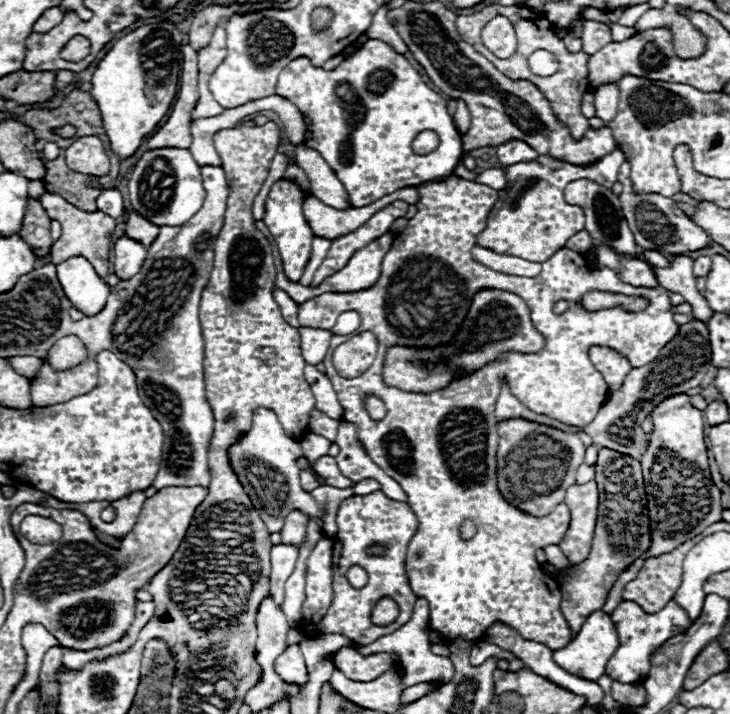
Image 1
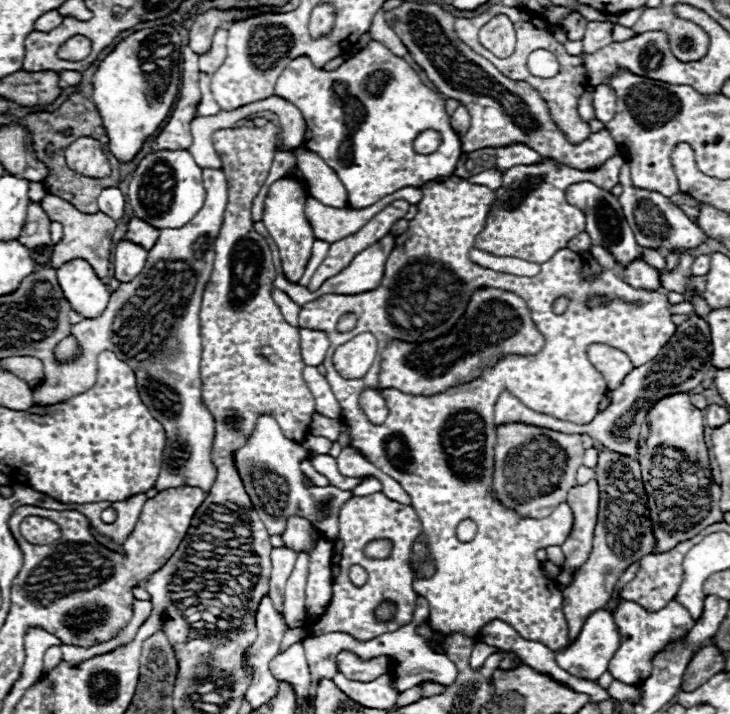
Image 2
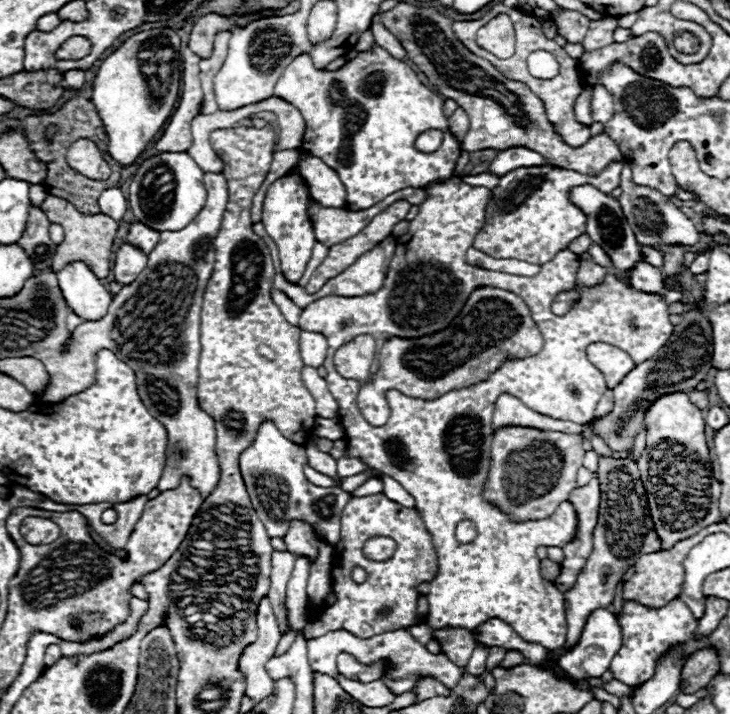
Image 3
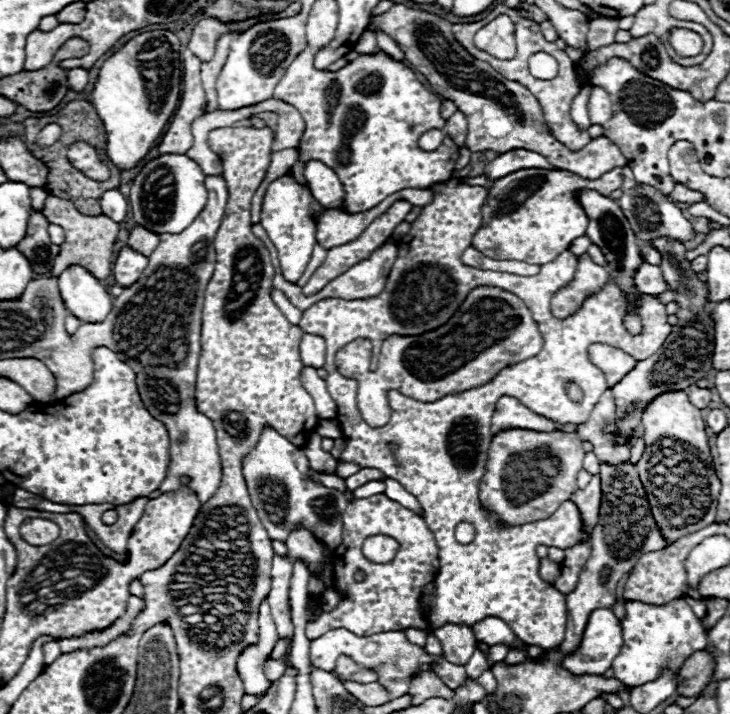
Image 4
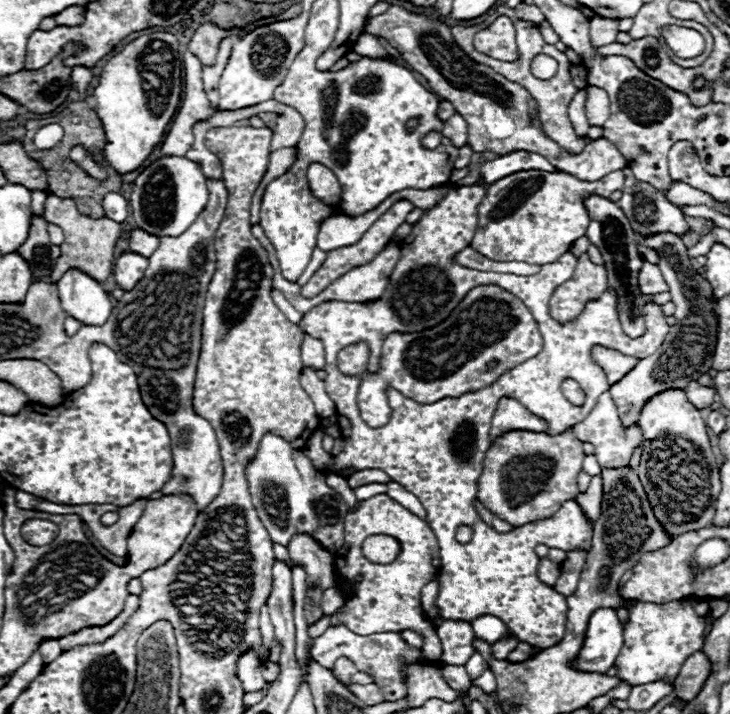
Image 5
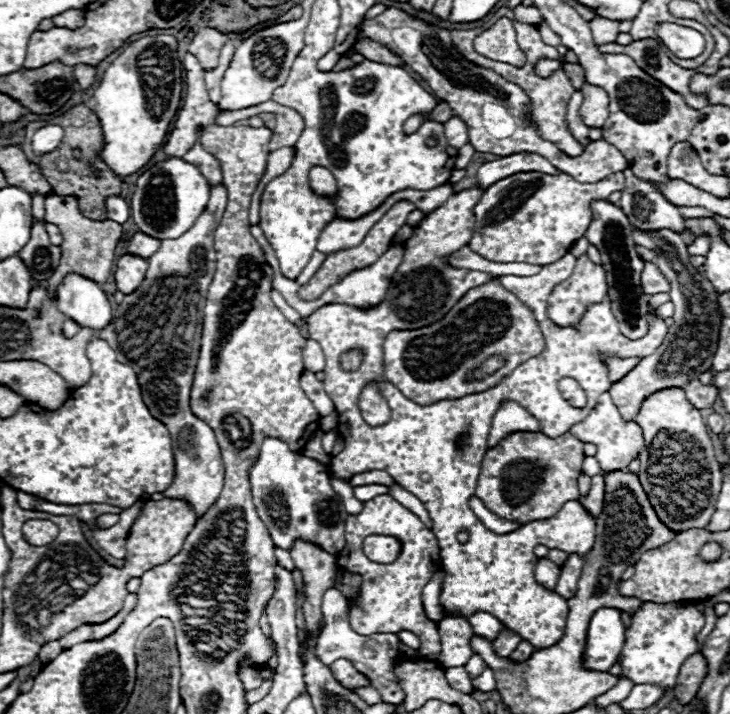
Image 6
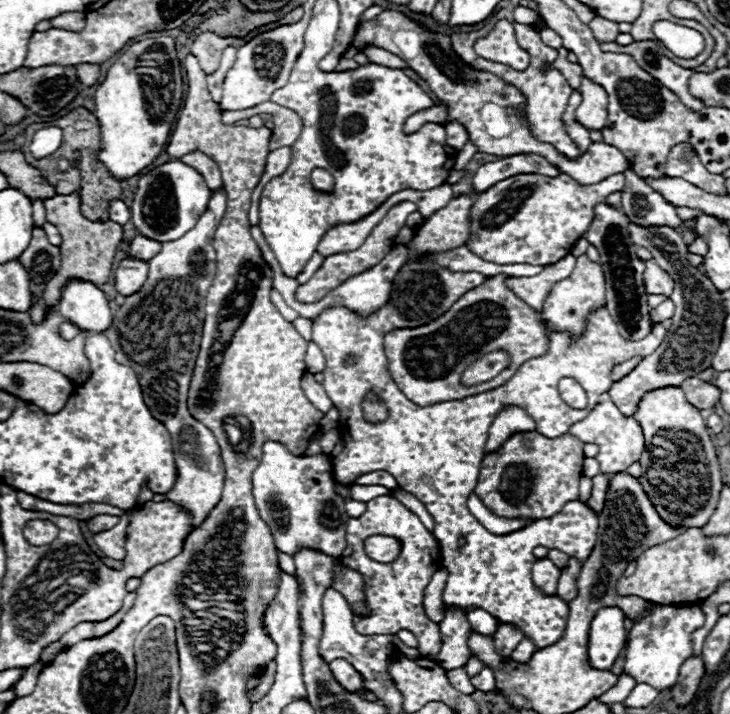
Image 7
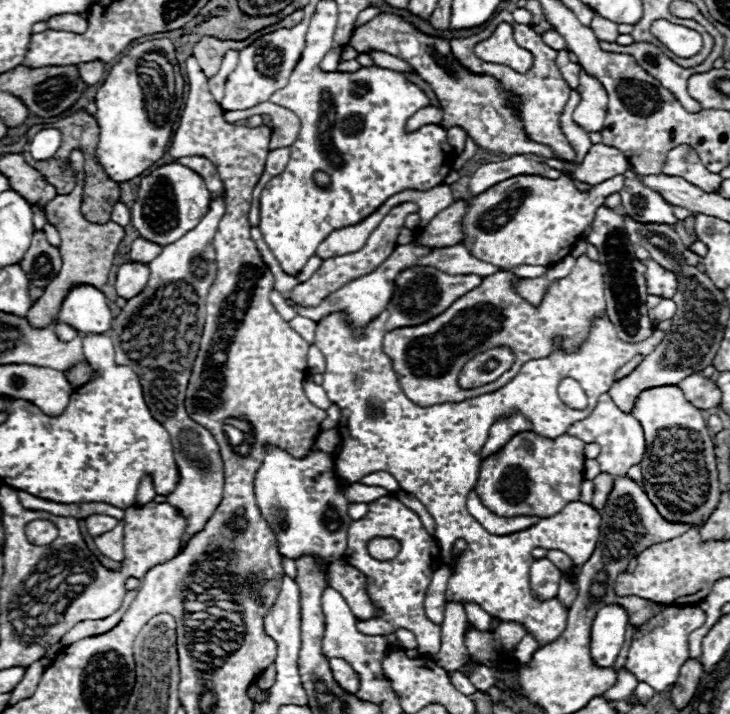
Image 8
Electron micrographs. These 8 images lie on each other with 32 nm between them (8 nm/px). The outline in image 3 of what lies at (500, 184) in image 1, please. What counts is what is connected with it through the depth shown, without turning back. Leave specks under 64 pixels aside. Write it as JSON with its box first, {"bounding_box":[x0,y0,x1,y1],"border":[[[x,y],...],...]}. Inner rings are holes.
{"bounding_box":[462,172,500,189],"border":[[[484,172],[475,176],[465,176],[462,180],[472,186],[484,186],[489,189],[495,188],[498,185],[500,177],[491,174],[490,172]]]}

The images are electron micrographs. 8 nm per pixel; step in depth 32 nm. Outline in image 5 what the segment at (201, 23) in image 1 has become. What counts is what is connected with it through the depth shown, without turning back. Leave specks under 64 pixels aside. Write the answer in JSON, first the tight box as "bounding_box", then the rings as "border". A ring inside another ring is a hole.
{"bounding_box":[188,24,226,66],"border":[[[202,24],[190,44],[188,44],[188,50],[194,52],[194,56],[198,56],[198,60],[204,64],[204,66],[212,66],[216,62],[216,54],[218,54],[218,46],[220,42],[226,38],[226,32],[216,28],[214,24]]]}

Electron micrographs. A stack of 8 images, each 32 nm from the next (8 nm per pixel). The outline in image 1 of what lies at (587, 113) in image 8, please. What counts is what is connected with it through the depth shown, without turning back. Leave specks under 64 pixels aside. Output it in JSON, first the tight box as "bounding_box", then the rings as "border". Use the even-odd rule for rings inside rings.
{"bounding_box":[594,84,618,122],"border":[[[612,84],[598,86],[594,92],[594,108],[600,120],[610,122],[618,112],[618,88],[614,88]]]}

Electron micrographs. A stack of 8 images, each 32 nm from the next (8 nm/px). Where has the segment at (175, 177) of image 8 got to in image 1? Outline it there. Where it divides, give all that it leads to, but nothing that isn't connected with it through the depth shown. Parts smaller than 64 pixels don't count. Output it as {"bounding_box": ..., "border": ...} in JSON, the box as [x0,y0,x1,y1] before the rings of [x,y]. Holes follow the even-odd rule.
{"bounding_box":[128,148,204,226],"border":[[[158,148],[146,152],[134,166],[128,182],[128,196],[134,212],[156,226],[182,226],[204,202],[200,166],[184,148]]]}

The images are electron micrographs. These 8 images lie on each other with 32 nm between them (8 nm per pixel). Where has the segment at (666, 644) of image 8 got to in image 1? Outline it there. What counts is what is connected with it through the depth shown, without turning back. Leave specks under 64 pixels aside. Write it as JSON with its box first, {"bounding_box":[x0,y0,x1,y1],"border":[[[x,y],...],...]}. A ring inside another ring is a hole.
{"bounding_box":[606,600,692,684],"border":[[[622,600],[618,604],[618,608],[612,612],[612,620],[618,628],[618,636],[620,636],[620,646],[618,652],[614,652],[614,656],[608,660],[606,664],[606,674],[622,684],[638,684],[642,682],[648,672],[650,672],[650,656],[656,648],[660,648],[668,638],[678,636],[682,632],[686,632],[692,626],[692,620],[688,618],[686,610],[680,608],[674,600],[670,600],[662,610],[648,614],[644,612],[636,602],[626,602]]]}

